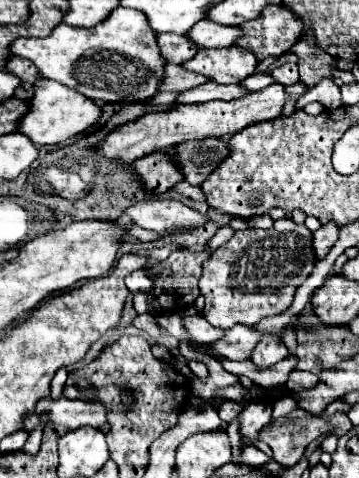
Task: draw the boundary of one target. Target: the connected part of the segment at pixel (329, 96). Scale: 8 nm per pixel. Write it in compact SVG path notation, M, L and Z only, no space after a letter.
M323 78L317 86L313 86L305 96L299 99L297 109L303 109L309 102L321 102L329 110L339 108L341 106L339 86L335 86L333 78Z

